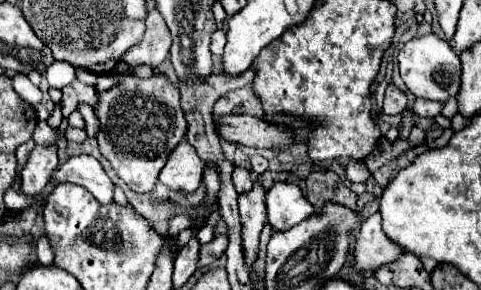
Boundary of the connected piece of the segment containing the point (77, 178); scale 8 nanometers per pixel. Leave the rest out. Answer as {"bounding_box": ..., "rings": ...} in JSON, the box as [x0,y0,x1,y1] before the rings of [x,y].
{"bounding_box":[54,155,114,207],"rings":[[[92,155],[70,157],[62,167],[58,167],[58,171],[54,173],[54,181],[68,181],[86,187],[104,207],[114,203],[114,183],[102,169],[100,161]]]}

